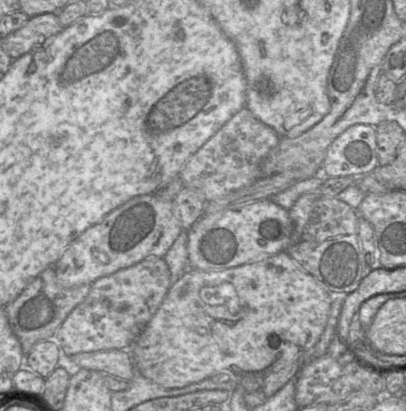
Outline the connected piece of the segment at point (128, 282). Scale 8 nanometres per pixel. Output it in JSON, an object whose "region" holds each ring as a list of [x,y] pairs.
{"region":[[[148,257],[131,267],[101,277],[91,284],[88,296],[70,312],[54,339],[68,356],[102,350],[129,350],[161,306],[171,285],[170,270],[161,257]]]}

